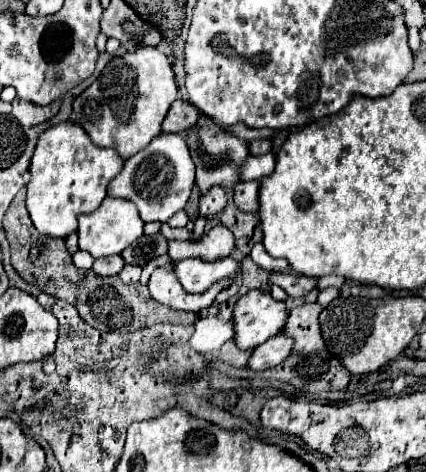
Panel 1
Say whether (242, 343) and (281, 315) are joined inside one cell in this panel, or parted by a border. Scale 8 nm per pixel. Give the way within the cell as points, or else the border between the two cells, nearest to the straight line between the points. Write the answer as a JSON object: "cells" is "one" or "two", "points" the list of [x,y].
{"cells":"one","points":[[247,336]]}

